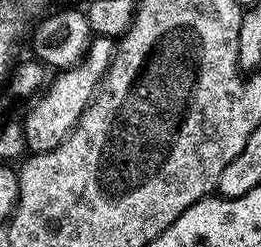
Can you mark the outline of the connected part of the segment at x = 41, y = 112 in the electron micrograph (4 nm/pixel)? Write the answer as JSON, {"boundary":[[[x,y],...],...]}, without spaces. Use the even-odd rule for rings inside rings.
{"boundary":[[[96,36],[87,48],[87,54],[75,66],[62,70],[59,78],[56,81],[54,78],[42,96],[30,106],[31,114],[28,112],[23,118],[23,138],[31,153],[52,153],[70,135],[73,127],[77,127],[81,115],[95,97],[95,90],[109,71],[116,48],[112,38]]]}

